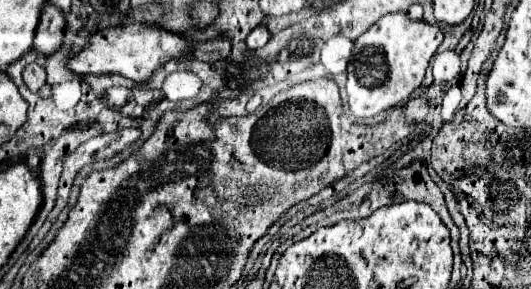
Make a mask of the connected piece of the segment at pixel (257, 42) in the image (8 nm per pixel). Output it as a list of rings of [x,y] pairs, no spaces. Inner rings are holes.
[[[260,24],[260,26],[256,26],[256,28],[248,34],[246,44],[248,44],[250,50],[254,50],[254,48],[262,48],[262,46],[268,42],[268,38],[270,38],[268,28],[266,28],[264,24]]]

